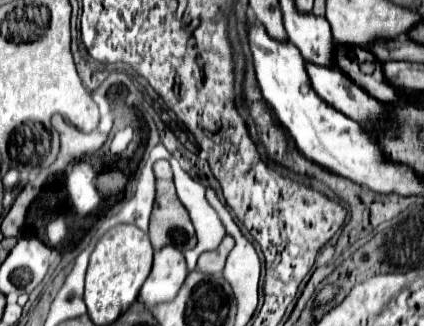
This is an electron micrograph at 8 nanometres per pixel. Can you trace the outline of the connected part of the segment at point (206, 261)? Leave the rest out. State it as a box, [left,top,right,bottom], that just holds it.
[197,236,235,274]

